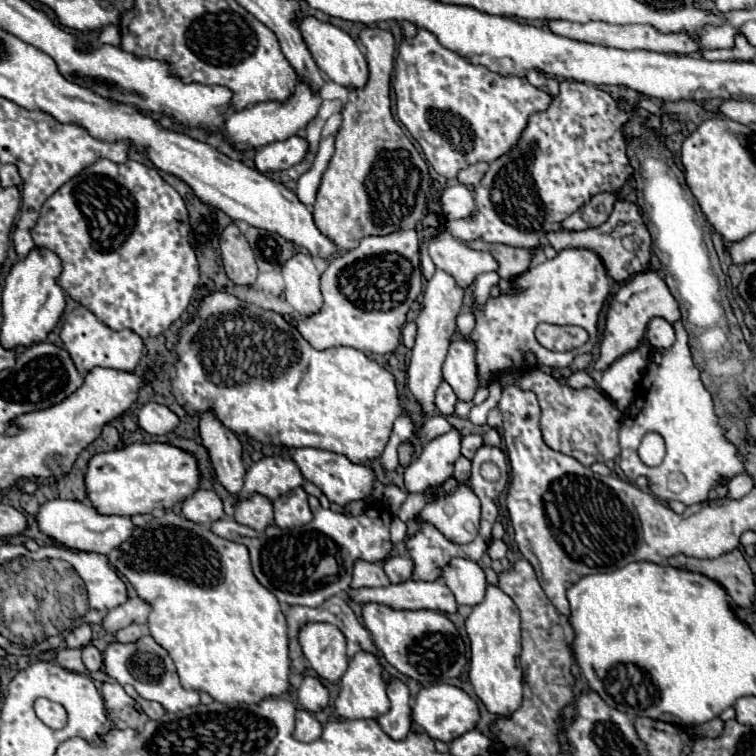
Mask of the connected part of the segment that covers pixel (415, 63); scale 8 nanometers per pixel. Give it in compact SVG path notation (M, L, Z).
M418 28L416 36L404 38L398 48L396 56L396 70L394 70L394 92L396 92L396 108L400 108L400 122L412 134L412 138L422 146L426 160L432 168L444 178L456 178L458 172L476 162L494 162L496 158L504 156L522 136L524 128L528 126L528 116L534 112L548 110L552 96L542 92L540 88L532 86L522 76L502 76L486 66L470 64L460 54L444 48L438 38Z

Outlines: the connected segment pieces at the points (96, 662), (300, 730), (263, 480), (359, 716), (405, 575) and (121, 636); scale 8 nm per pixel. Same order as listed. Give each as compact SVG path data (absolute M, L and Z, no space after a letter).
M88 644L82 648L82 662L90 672L98 672L98 668L102 668L102 654L92 644Z
M296 710L296 724L294 724L294 738L300 742L314 742L322 734L320 722L306 710Z
M270 456L258 460L246 474L246 482L240 494L230 496L224 502L226 514L234 512L234 506L240 500L246 500L252 494L262 494L270 500L276 500L278 496L302 486L304 478L294 460L282 458L282 456Z
M358 652L344 672L340 680L340 692L336 698L336 712L346 720L366 720L366 718L378 718L380 714L386 714L390 710L390 700L386 696L386 682L382 678L382 666L376 656Z
M390 556L384 560L382 564L386 576L390 578L392 584L400 584L400 582L408 582L412 578L412 568L414 562L410 558L402 558L402 556Z
M132 624L132 626L126 626L126 628L118 630L118 632L114 634L114 638L116 638L118 642L134 642L134 640L138 640L142 634L144 634L142 628L138 628L138 624Z

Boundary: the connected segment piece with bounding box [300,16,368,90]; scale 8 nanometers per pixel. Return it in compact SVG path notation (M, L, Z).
M306 16L300 18L300 28L302 28L302 36L318 64L318 68L336 84L344 86L344 88L364 88L368 82L368 66L366 66L366 58L360 52L358 44L340 28L328 24L328 22L320 22L314 16Z

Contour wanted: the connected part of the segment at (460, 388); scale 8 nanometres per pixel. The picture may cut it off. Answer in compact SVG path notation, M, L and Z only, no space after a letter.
M454 338L444 362L444 380L452 386L454 394L462 402L470 402L480 386L476 364L476 342L466 338Z

